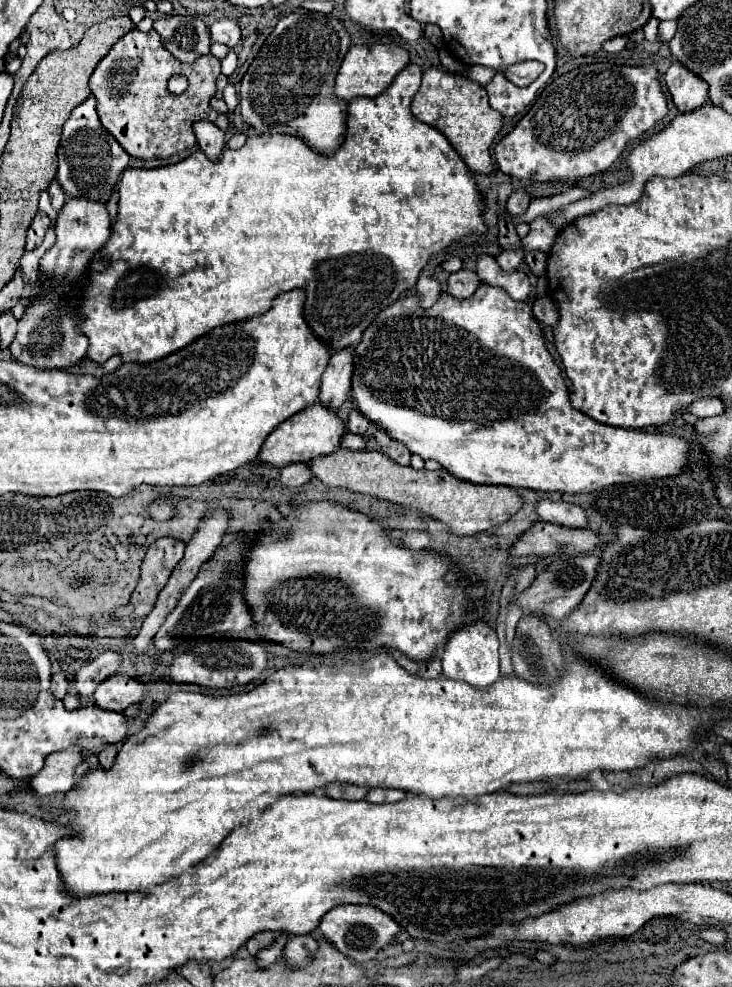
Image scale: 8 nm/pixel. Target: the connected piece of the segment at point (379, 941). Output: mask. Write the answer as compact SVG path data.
M335 906L329 914L325 914L325 918L321 918L321 926L317 930L353 962L369 962L379 950L391 944L389 940L399 932L399 926L393 918L389 918L389 914L375 906Z

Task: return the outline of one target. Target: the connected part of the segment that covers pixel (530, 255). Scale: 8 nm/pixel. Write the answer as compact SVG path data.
M526 252L524 261L530 268L530 272L536 277L540 277L545 274L547 268L547 254L544 252Z

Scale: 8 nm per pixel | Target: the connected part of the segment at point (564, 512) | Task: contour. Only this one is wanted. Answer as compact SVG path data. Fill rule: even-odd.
M543 498L537 504L537 514L545 520L545 522L553 522L553 524L561 524L561 526L569 526L569 528L587 528L587 516L585 512L569 502L557 500L557 498Z

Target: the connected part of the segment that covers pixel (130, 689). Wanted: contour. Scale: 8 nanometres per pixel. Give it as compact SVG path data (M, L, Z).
M113 674L97 686L93 696L95 696L95 704L99 708L121 712L127 706L137 704L141 700L141 696L145 696L147 692L149 692L149 684L143 684L129 676Z

